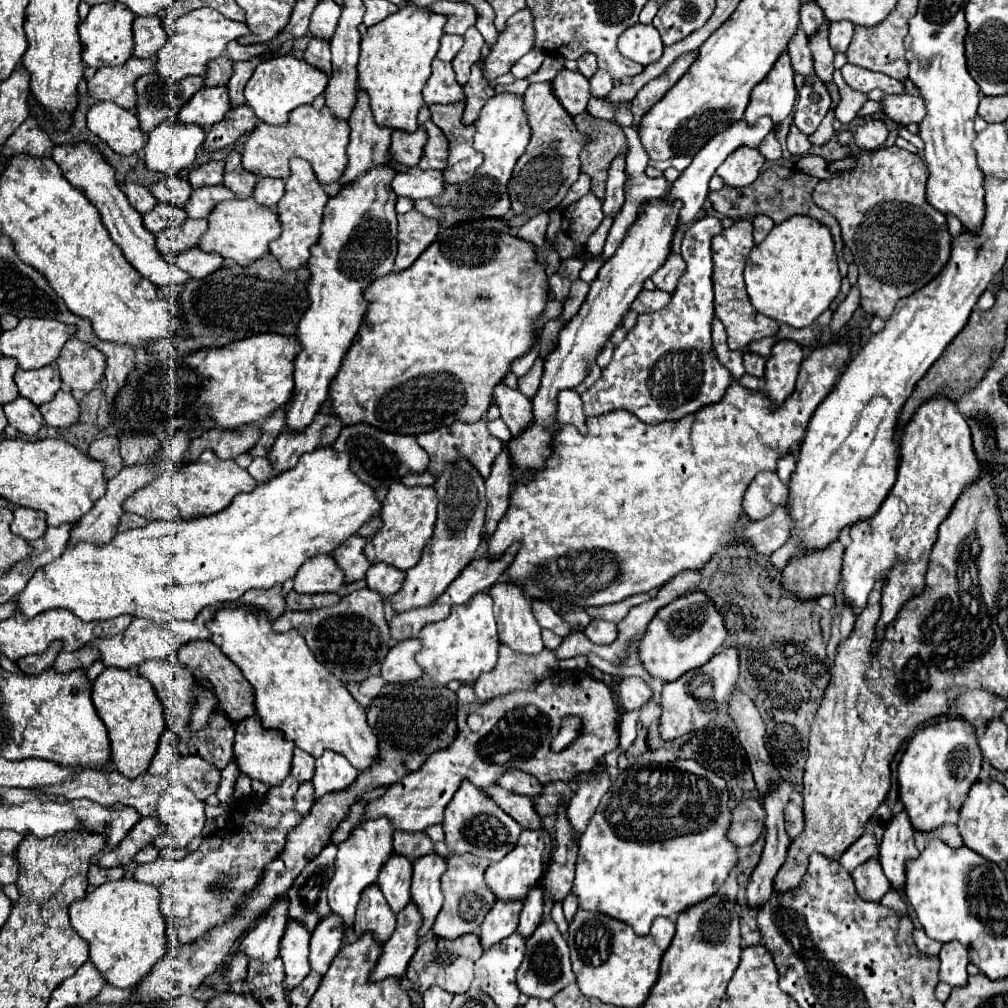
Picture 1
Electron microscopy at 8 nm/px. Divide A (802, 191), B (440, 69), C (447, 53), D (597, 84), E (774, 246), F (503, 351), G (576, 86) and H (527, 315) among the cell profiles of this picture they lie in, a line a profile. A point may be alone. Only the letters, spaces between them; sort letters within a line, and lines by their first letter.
A
B
C
D
E
F H
G

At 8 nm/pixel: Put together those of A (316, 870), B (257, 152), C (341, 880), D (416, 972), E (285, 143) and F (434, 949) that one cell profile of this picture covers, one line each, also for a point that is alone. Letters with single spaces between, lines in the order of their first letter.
A
B E
C
D F

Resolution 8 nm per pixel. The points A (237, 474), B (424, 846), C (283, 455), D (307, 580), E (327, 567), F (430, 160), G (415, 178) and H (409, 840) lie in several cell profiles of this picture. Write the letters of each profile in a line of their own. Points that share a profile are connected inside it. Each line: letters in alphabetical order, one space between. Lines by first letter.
A
B H
C
D E
F
G

